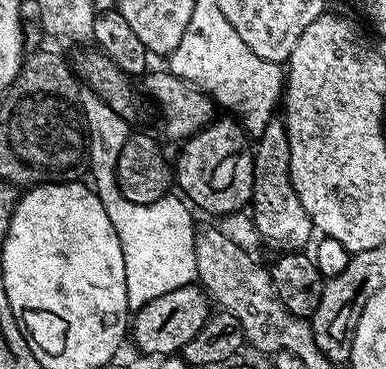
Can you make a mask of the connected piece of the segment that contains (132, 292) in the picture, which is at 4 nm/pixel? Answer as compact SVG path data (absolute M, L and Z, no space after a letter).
M86 86L80 87L79 105L83 108L83 122L87 125L86 167L89 172L91 168L90 183L97 198L101 198L101 206L105 206L105 214L109 214L109 222L113 222L113 230L117 230L121 254L125 254L127 307L134 310L145 306L145 302L153 302L153 298L160 298L161 294L168 294L174 288L183 287L196 279L194 238L197 221L191 217L192 209L175 194L165 195L152 204L129 202L129 198L121 194L115 167L121 146L125 146L125 142L131 137L132 125Z

